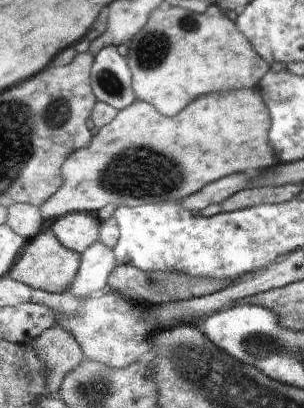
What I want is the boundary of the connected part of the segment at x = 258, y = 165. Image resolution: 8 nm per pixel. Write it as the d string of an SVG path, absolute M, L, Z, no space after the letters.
M234 89L232 93L200 97L200 101L192 101L180 117L164 117L152 105L137 99L132 105L118 110L110 123L99 128L88 147L77 149L68 156L62 172L64 185L46 203L38 206L40 213L44 220L49 220L72 213L97 213L108 204L136 207L162 201L180 203L186 195L226 175L248 169L270 170L280 163L279 155L266 137L270 123L271 116L268 117L268 109L256 89Z

